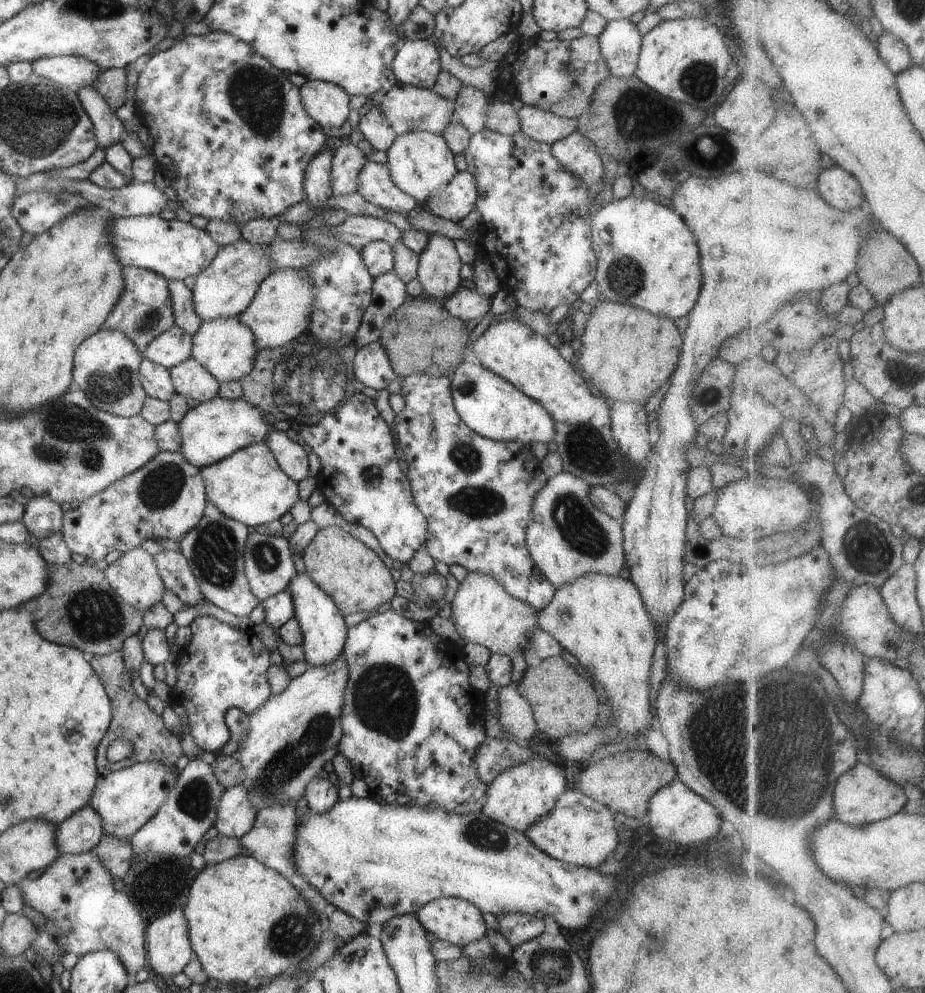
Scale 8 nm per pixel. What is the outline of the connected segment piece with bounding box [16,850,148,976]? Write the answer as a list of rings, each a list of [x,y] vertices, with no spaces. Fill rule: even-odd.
[[[93,850],[80,854],[61,854],[48,868],[45,868],[44,873],[39,878],[36,880],[30,880],[27,877],[20,879],[16,882],[16,888],[18,888],[20,896],[24,898],[26,905],[42,912],[46,920],[52,920],[60,928],[62,938],[64,938],[62,944],[65,953],[72,952],[81,957],[99,950],[112,950],[120,958],[120,962],[130,976],[147,968],[145,946],[148,923],[134,908],[134,904],[128,900],[128,896],[122,891],[115,890],[114,877]]]

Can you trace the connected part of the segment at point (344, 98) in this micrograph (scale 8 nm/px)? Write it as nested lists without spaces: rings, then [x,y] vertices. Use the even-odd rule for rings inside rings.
[[[306,81],[300,89],[304,110],[326,131],[348,120],[351,96],[340,86],[324,81]]]

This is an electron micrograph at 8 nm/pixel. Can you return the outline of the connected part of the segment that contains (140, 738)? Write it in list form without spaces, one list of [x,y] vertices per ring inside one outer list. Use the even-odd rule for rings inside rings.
[[[113,652],[109,655],[96,655],[89,661],[94,672],[99,676],[100,682],[104,685],[106,694],[111,702],[112,718],[110,726],[99,742],[96,755],[96,768],[101,776],[106,776],[110,772],[128,768],[136,762],[148,762],[148,760],[160,760],[168,766],[182,764],[184,752],[182,751],[181,739],[170,732],[162,718],[148,708],[145,700],[136,695],[132,687],[132,678],[124,666],[124,659],[121,652]],[[116,740],[128,740],[134,746],[134,754],[122,762],[110,762],[106,756],[106,751],[112,742]]]

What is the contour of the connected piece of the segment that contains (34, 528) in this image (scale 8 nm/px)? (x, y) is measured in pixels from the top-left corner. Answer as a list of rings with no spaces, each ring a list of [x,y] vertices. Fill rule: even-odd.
[[[34,496],[25,506],[21,521],[38,540],[62,530],[63,512],[60,504],[48,496]]]

